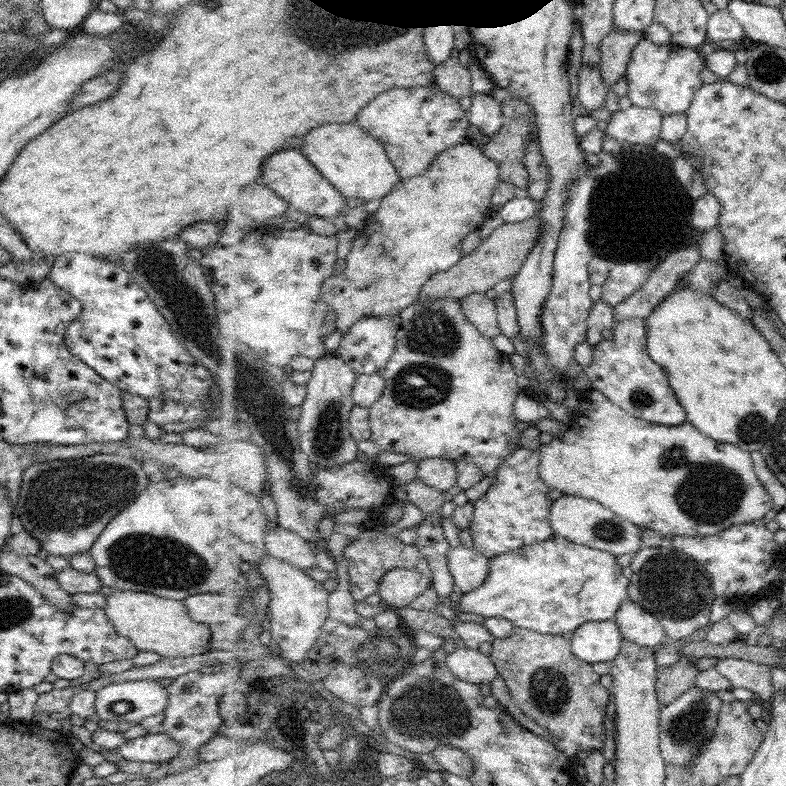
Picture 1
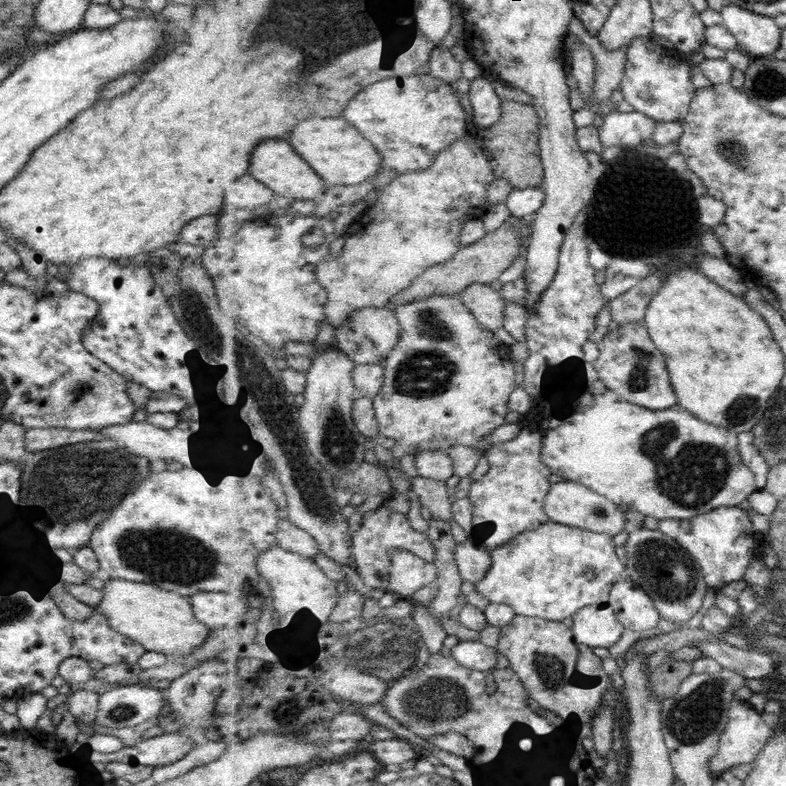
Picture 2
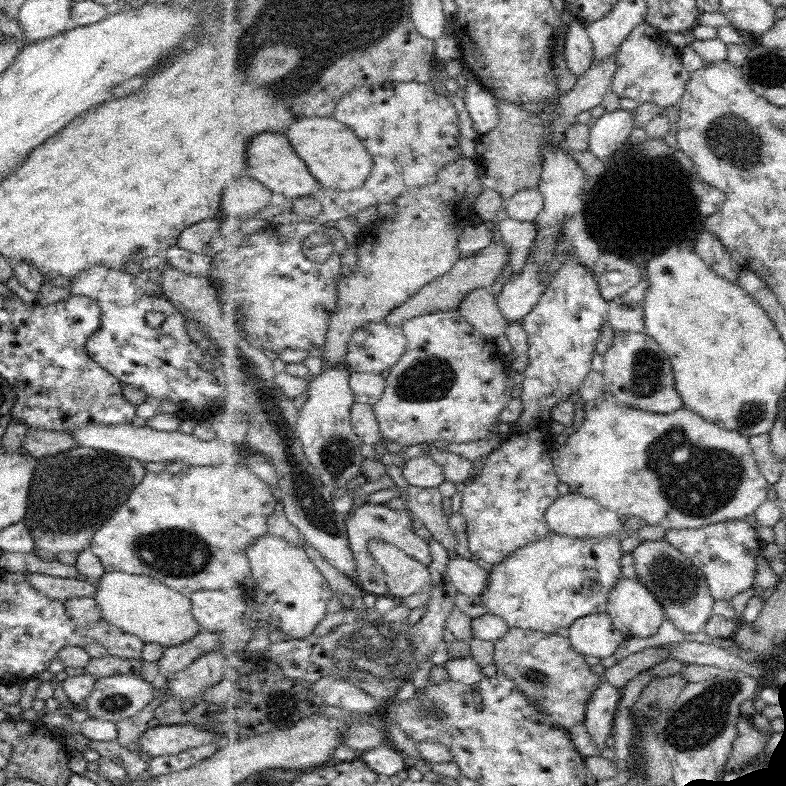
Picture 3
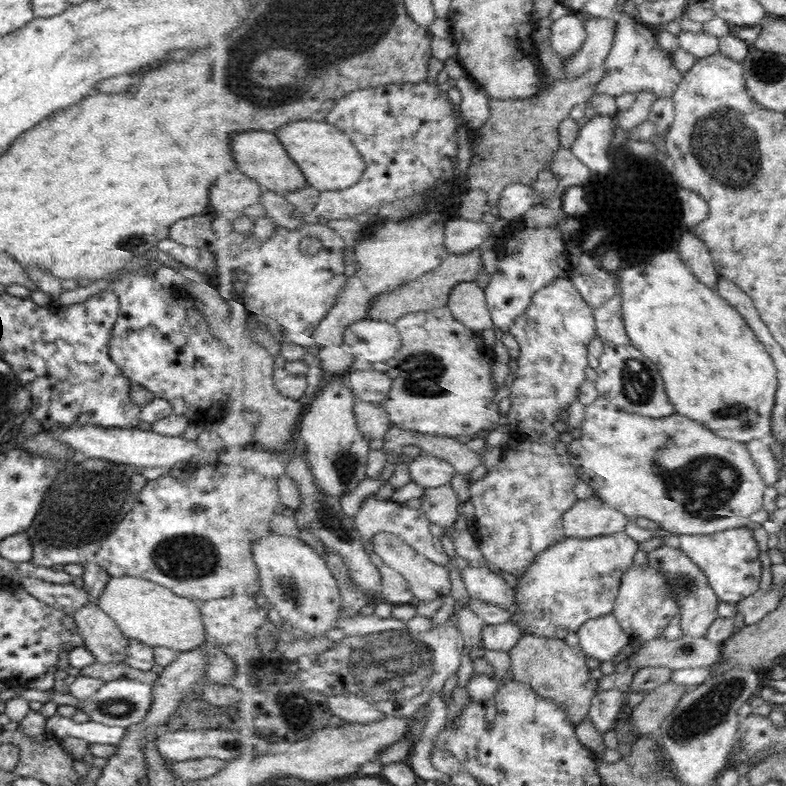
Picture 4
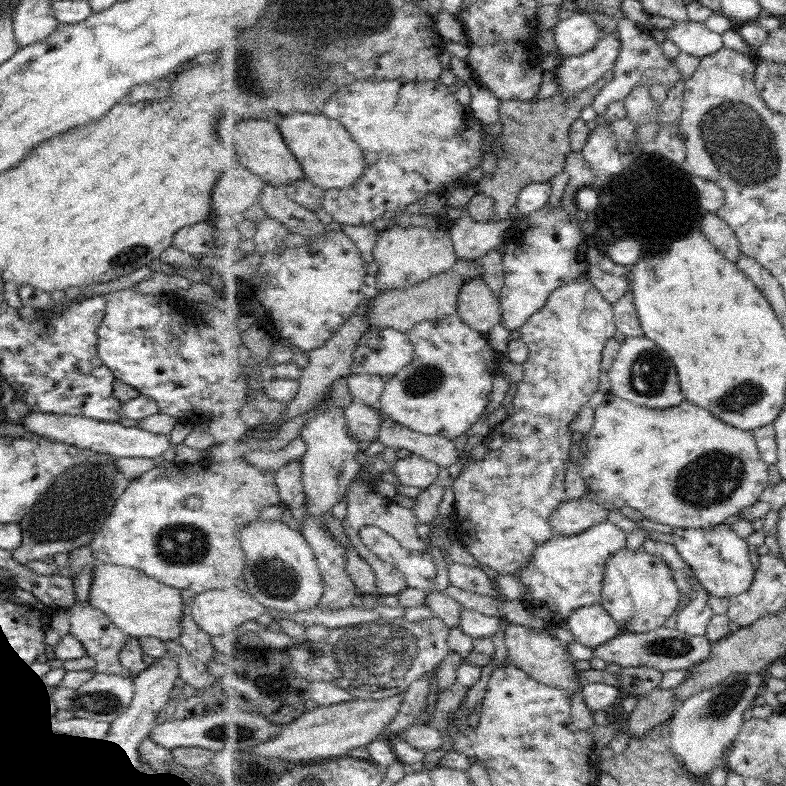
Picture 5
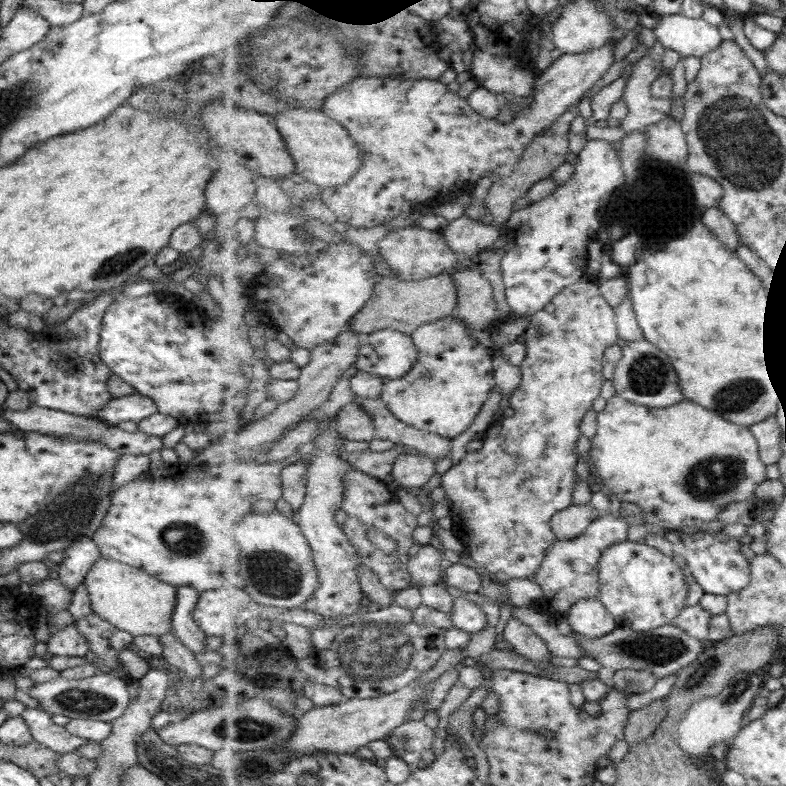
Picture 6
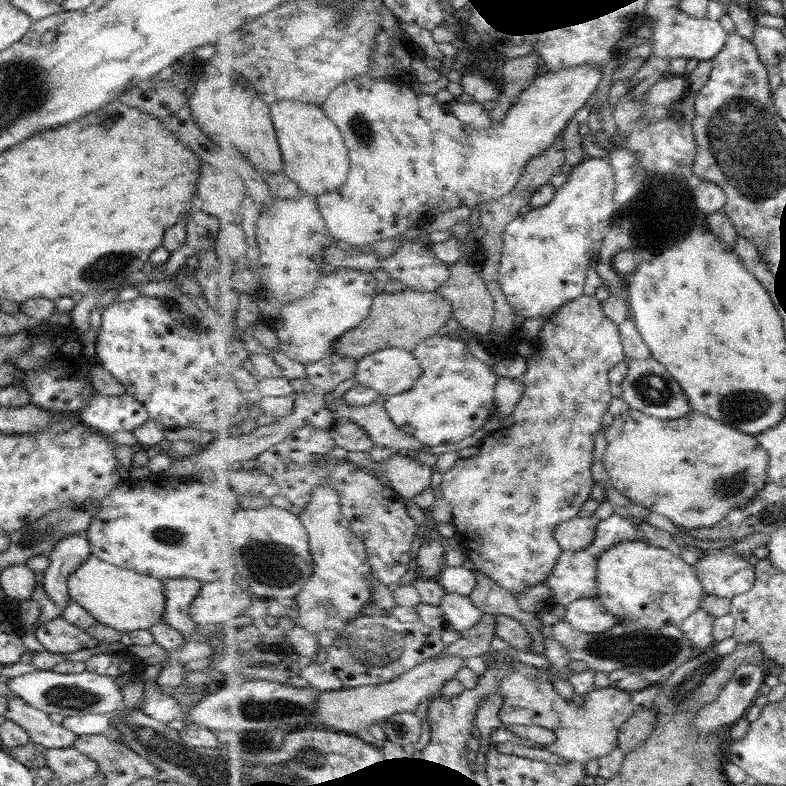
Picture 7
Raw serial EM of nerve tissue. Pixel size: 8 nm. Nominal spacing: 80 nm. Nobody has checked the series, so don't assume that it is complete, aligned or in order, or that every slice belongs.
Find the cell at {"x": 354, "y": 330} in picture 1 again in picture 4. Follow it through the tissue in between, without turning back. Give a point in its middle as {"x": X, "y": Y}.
{"x": 370, "y": 342}

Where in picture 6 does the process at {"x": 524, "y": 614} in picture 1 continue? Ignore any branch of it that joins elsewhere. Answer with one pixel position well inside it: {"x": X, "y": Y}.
{"x": 570, "y": 573}

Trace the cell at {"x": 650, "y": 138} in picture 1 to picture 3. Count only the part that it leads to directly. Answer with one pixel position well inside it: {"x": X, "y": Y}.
{"x": 611, "y": 129}

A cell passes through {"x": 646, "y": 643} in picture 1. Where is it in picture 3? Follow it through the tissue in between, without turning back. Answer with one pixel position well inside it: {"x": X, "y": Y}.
{"x": 636, "y": 610}

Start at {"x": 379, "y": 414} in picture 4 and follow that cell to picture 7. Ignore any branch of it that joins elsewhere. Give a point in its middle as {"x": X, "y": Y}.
{"x": 349, "y": 436}

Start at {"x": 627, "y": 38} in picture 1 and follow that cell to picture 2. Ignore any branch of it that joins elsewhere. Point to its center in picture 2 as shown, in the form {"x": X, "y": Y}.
{"x": 611, "y": 66}

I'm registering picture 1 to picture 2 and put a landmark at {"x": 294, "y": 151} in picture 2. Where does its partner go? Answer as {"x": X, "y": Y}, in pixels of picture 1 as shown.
{"x": 303, "y": 156}

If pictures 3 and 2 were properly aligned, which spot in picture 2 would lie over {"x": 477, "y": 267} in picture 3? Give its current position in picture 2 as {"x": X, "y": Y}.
{"x": 477, "y": 258}

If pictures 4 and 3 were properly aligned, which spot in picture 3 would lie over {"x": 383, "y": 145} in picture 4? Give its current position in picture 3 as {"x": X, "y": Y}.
{"x": 388, "y": 144}

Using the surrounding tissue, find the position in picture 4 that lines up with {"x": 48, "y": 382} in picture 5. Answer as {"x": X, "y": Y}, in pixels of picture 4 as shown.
{"x": 63, "y": 384}

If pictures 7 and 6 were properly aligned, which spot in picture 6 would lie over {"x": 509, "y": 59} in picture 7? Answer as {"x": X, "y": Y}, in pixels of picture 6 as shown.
{"x": 521, "y": 43}

